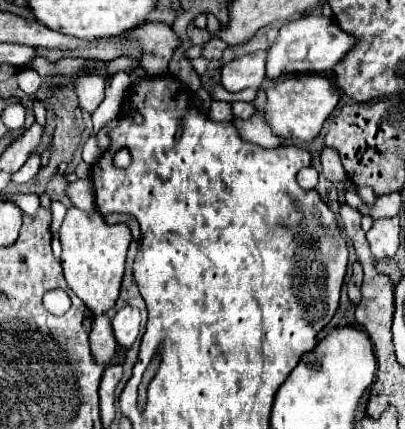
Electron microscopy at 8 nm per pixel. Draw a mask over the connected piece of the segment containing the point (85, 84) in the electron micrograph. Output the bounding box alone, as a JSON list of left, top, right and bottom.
[73,75,105,113]

